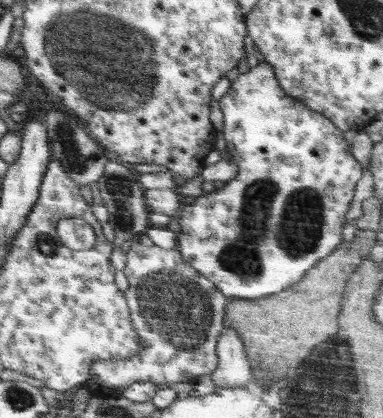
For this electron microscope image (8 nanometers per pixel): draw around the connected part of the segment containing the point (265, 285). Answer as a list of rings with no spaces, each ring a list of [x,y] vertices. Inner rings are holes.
[[[262,62],[256,67],[250,69],[246,74],[240,74],[238,78],[231,83],[231,88],[219,100],[220,110],[222,110],[224,124],[222,133],[227,146],[228,158],[238,165],[238,174],[236,178],[228,180],[224,187],[215,189],[210,193],[204,193],[197,197],[192,204],[184,204],[178,212],[176,219],[180,223],[181,233],[178,233],[177,249],[181,251],[182,258],[187,263],[191,263],[201,275],[217,283],[223,295],[232,299],[257,299],[260,297],[269,297],[270,295],[280,293],[286,290],[288,286],[297,284],[306,275],[306,270],[313,269],[316,262],[324,260],[329,254],[336,252],[342,244],[342,226],[344,226],[344,216],[350,208],[352,196],[356,182],[362,176],[360,164],[354,160],[354,156],[348,152],[348,144],[340,132],[337,124],[330,120],[328,116],[320,111],[314,111],[312,108],[300,102],[297,98],[286,93],[286,90],[280,85],[276,72],[266,62]]]

